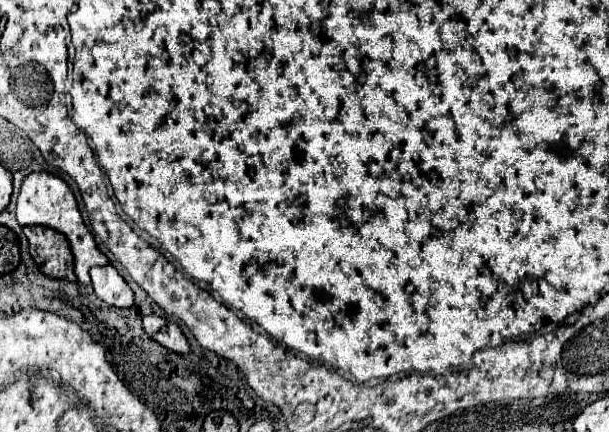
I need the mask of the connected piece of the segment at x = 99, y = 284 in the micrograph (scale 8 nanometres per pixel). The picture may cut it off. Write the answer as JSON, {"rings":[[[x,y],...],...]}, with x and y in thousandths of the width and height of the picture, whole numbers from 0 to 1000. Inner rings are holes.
{"rings":[[[184,611],[154,616],[148,625],[148,639],[151,639],[154,676],[164,694],[171,694],[174,704],[190,708],[190,713],[213,713],[217,708],[220,681]]]}

